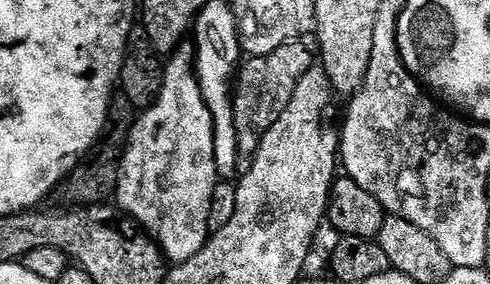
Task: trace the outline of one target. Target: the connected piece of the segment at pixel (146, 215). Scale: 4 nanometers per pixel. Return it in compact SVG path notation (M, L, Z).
M183 42L175 49L170 58L166 61L165 71L163 73L163 89L160 90L158 98L150 108L142 113L143 120L139 120L135 124L135 129L131 132L131 145L127 148L127 153L121 159L121 175L117 181L114 199L119 200L119 204L140 224L142 231L146 233L150 239L156 241L166 259L171 262L182 262L192 260L197 253L207 245L209 236L203 233L203 216L210 216L207 212L207 196L213 198L211 188L211 141L215 139L215 123L213 122L212 112L204 102L201 94L199 80L194 71L195 48L192 43Z

